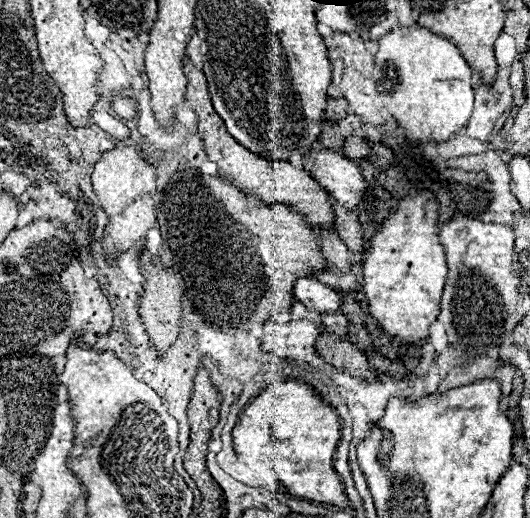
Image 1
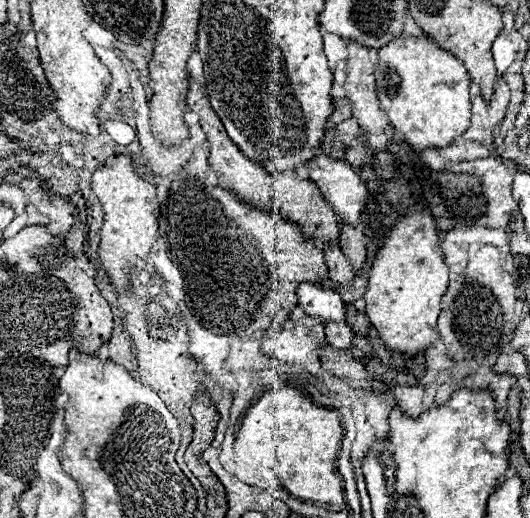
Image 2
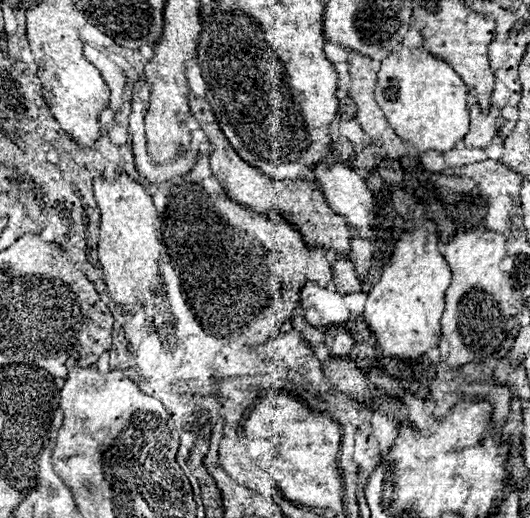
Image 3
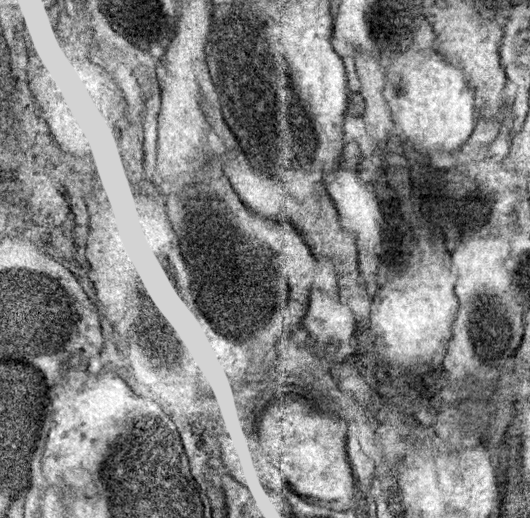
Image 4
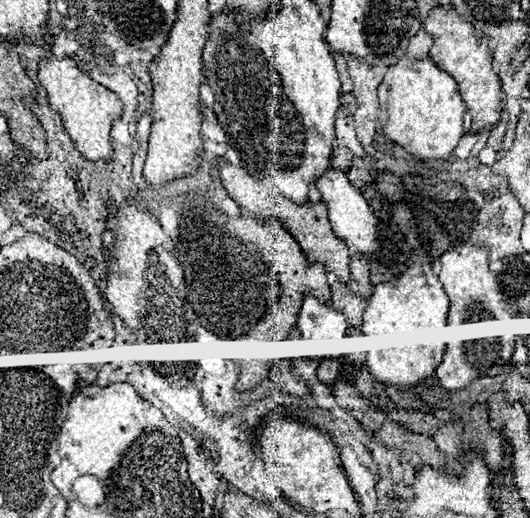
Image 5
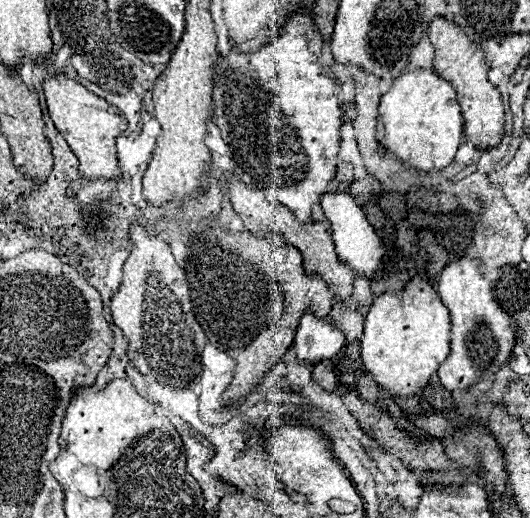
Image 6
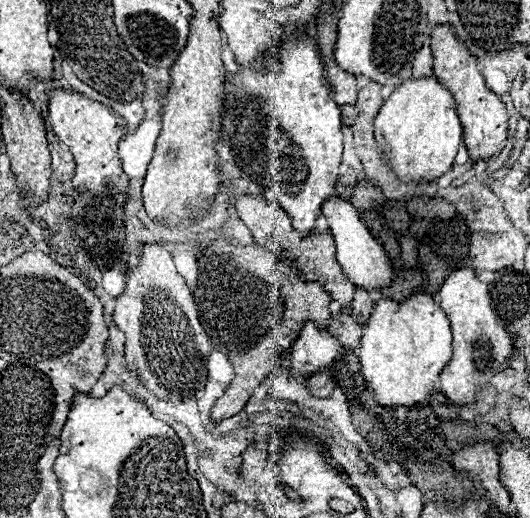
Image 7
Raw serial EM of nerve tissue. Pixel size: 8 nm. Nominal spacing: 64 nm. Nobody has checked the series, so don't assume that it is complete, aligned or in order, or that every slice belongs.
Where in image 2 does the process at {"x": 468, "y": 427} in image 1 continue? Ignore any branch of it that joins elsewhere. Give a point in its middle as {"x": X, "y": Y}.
{"x": 429, "y": 480}

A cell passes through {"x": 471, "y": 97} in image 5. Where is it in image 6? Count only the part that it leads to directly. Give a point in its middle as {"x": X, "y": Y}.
{"x": 457, "y": 57}

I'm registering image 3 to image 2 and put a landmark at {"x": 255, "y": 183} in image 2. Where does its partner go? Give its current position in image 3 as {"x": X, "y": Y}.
{"x": 255, "y": 180}

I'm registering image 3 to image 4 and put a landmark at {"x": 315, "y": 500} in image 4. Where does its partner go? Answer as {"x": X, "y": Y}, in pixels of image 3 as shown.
{"x": 307, "y": 506}

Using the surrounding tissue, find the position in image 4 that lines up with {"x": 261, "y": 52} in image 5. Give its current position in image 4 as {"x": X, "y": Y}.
{"x": 269, "y": 57}

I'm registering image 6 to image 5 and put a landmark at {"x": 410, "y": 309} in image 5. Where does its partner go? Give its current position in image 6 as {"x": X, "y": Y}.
{"x": 410, "y": 315}

